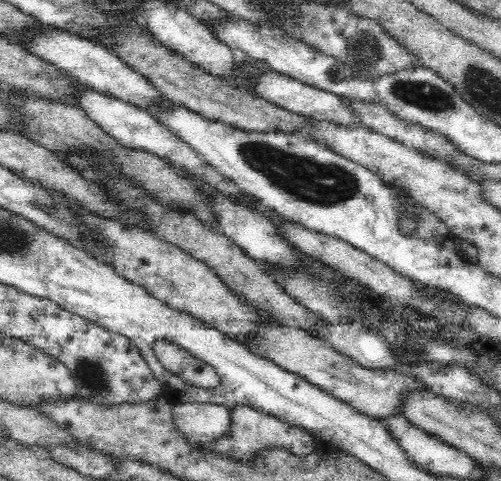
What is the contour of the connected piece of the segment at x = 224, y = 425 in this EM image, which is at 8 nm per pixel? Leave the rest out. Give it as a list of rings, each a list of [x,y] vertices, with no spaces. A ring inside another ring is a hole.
[[[182,402],[173,408],[177,429],[195,447],[208,445],[230,432],[231,414],[225,406]]]

